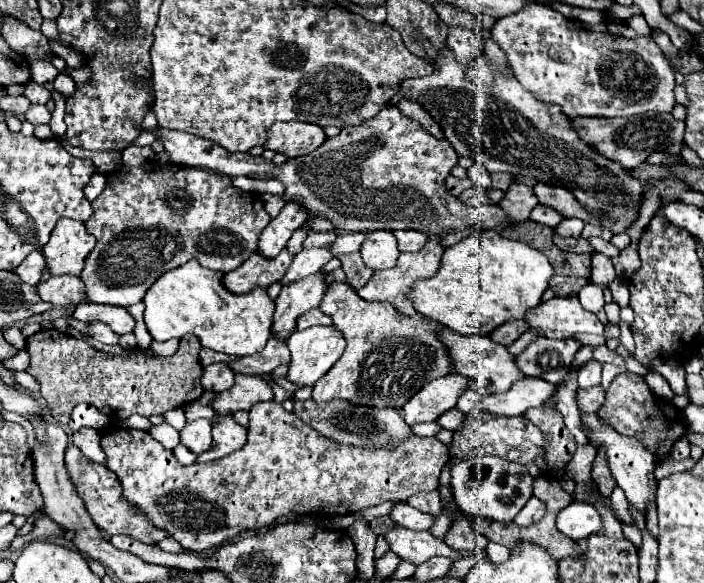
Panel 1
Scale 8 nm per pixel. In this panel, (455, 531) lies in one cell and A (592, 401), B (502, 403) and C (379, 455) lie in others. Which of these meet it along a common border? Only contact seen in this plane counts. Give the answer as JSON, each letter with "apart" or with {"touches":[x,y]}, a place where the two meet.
{"A":"apart","B":"apart","C":"apart"}

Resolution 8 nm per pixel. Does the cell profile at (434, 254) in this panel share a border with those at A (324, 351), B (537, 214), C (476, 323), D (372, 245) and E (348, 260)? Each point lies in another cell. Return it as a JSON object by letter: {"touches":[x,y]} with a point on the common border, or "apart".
{"A":"apart","B":"apart","C":{"touches":[423,280]},"D":{"touches":[390,267]},"E":{"touches":[365,282]}}

